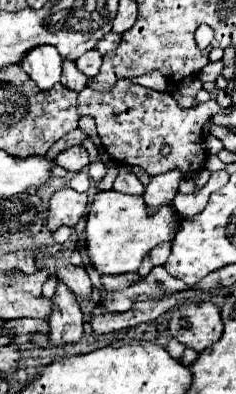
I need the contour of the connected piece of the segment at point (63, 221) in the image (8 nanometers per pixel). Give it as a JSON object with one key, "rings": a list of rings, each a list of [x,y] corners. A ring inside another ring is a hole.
{"rings":[[[63,188],[55,192],[49,200],[47,228],[55,232],[59,226],[75,226],[87,206],[87,194],[79,194],[73,188]]]}

